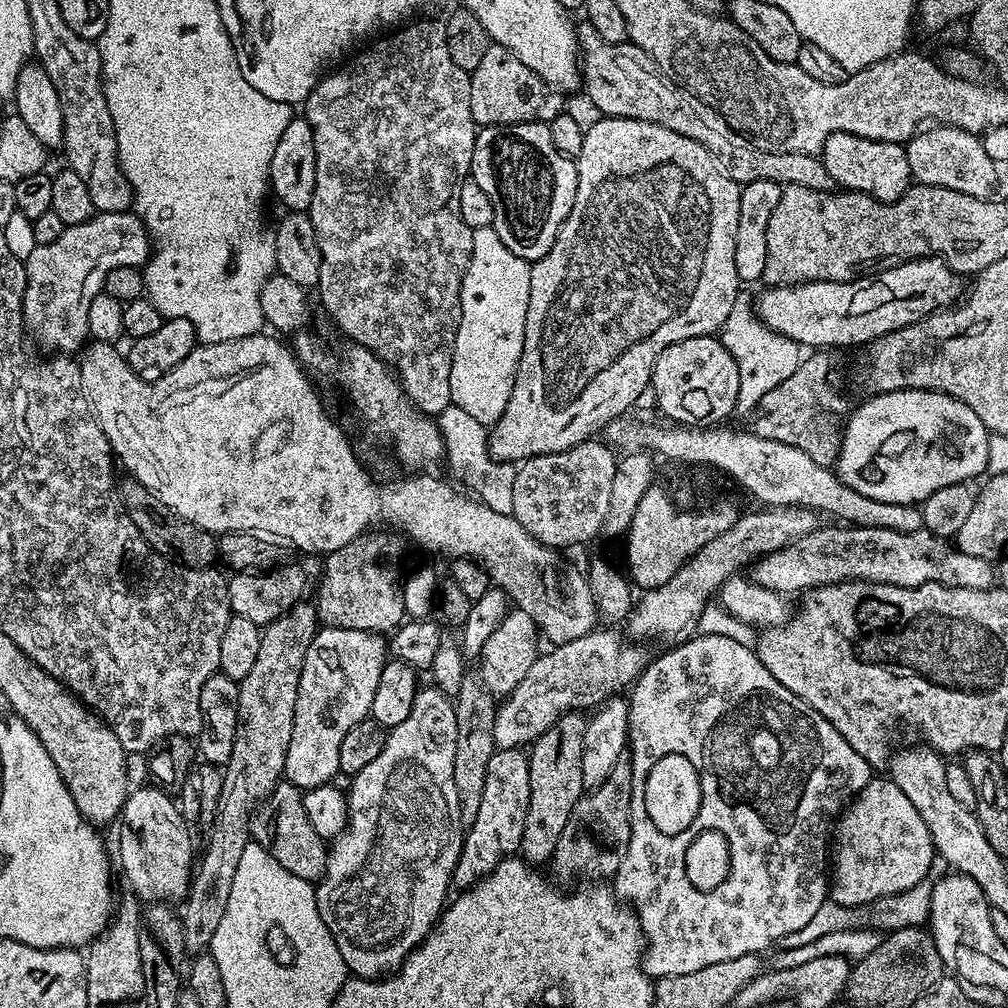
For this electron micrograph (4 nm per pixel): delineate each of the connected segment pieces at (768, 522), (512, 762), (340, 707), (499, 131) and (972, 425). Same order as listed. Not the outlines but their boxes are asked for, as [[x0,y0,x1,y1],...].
[[626,506,818,642],[452,748,530,880],[284,627,390,790],[470,124,578,262],[834,388,988,505]]

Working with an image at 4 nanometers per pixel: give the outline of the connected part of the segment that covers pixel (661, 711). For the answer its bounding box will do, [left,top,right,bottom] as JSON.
[614,634,874,978]

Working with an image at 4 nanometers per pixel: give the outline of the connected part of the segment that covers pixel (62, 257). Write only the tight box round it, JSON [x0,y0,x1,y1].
[24,210,150,354]

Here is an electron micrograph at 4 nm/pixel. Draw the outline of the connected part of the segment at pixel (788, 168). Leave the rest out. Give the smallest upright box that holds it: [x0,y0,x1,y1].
[576,22,833,192]

